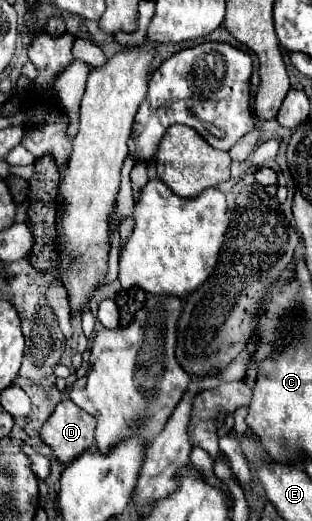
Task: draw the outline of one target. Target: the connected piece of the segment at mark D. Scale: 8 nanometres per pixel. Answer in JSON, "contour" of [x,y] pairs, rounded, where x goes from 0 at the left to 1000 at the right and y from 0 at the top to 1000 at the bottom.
{"contour":[[[208,766],[131,820],[131,843],[202,889],[228,889],[304,854],[304,808],[228,766]]]}

